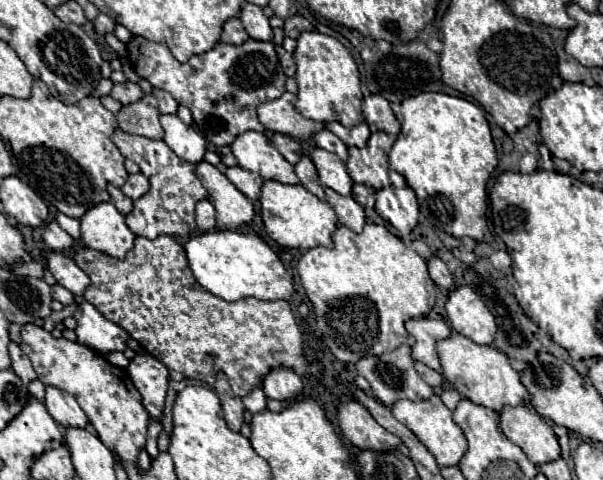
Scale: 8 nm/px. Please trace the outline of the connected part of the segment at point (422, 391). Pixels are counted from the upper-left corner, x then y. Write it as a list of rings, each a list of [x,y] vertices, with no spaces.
[[[399,346],[391,352],[381,354],[381,356],[365,356],[365,358],[361,358],[361,362],[355,364],[355,368],[363,378],[369,380],[375,398],[379,402],[383,402],[385,406],[393,406],[401,398],[427,400],[433,394],[433,388],[413,368],[413,358],[411,358],[411,348],[409,346]]]

